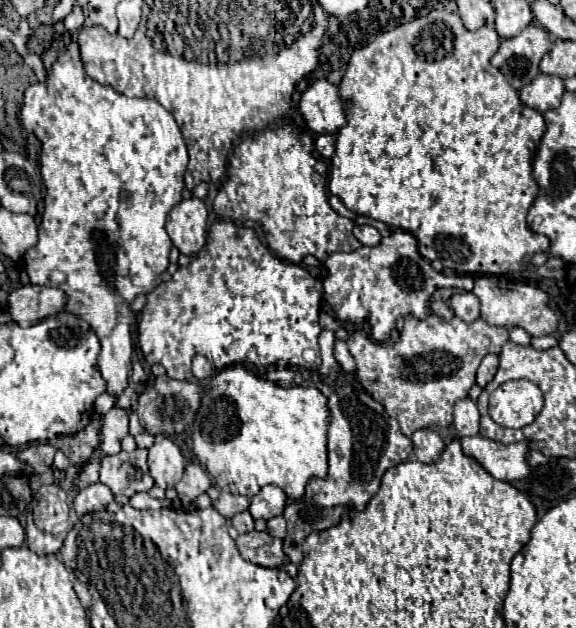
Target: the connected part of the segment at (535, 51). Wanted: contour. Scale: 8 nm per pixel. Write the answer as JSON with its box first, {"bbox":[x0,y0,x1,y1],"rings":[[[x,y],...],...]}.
{"bbox":[491,23,553,89],"rings":[[[531,23],[519,35],[501,39],[499,51],[493,55],[491,65],[497,67],[515,89],[521,89],[539,75],[539,61],[551,45],[553,41],[549,31]]]}

